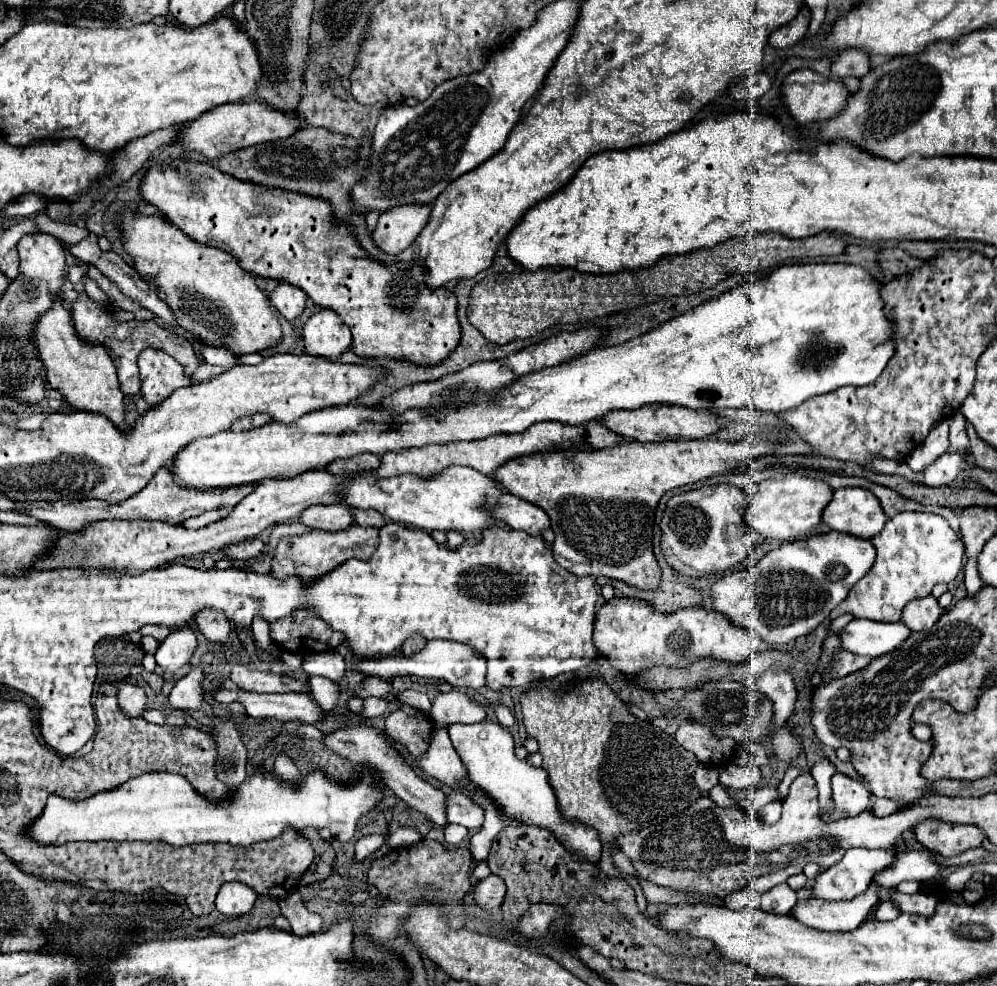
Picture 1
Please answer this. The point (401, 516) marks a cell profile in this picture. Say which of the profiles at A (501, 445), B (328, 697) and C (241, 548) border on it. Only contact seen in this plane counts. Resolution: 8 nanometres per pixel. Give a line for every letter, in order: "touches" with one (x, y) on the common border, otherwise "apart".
A: touches (433, 474)
B: apart
C: apart

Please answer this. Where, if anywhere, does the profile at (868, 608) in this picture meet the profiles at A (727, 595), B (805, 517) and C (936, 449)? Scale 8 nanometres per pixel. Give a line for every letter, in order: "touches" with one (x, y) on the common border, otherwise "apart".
A: touches (860, 579)
B: apart
C: apart

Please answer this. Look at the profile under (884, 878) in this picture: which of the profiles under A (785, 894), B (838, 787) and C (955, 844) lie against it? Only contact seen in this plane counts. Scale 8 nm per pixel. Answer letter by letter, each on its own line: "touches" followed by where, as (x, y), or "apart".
A: apart
B: apart
C: touches (927, 849)

